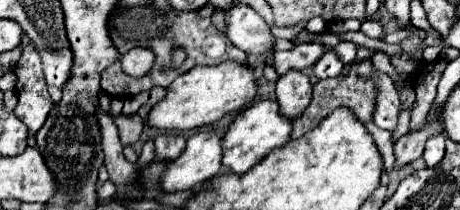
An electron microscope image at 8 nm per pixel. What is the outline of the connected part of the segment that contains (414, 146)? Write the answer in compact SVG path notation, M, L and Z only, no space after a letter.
M435 111L431 113L431 123L425 123L425 127L419 131L419 133L407 133L403 135L397 143L395 143L395 169L419 159L423 155L423 147L425 147L425 141L431 137L431 135L437 135L439 133L439 121L435 121Z

